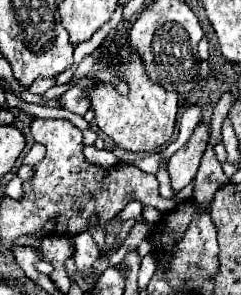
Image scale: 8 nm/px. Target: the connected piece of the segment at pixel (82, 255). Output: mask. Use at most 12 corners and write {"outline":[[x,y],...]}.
{"outline":[[89,233],[75,237],[75,275],[101,257]]}

